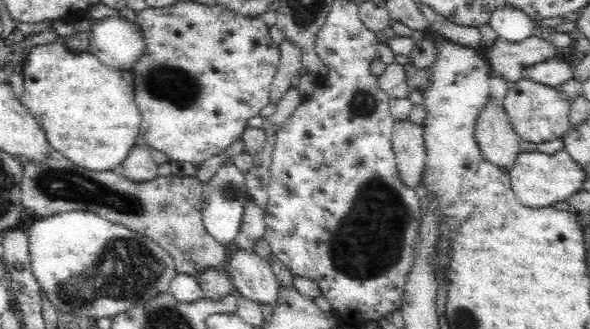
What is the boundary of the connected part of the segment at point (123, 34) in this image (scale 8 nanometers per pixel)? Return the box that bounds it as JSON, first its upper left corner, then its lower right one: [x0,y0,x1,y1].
[90,16,146,71]

